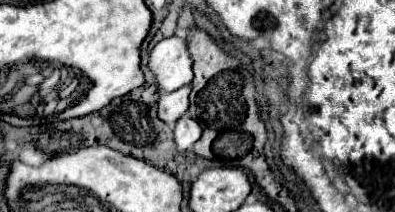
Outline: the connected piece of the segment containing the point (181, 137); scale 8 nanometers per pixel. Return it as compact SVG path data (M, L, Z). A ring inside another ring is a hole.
M183 115L175 125L175 145L177 151L187 151L201 137L201 125L193 117Z

